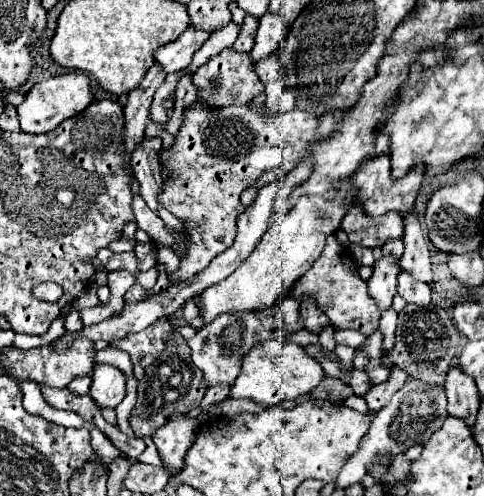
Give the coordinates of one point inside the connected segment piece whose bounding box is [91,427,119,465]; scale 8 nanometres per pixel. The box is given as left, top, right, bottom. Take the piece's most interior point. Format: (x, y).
(102, 445)

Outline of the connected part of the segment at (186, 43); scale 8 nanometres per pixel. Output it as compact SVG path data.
M189 25L189 29L175 39L173 43L159 47L155 51L155 61L161 63L161 67L165 69L165 73L173 73L179 71L183 67L187 67L193 59L193 53L209 39L211 35L207 35L207 31L195 31L195 25Z

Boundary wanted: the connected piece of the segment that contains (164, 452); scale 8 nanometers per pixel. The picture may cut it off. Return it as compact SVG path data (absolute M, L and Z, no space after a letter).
M175 415L175 419L167 419L167 425L159 427L153 435L153 443L163 457L163 465L171 471L171 475L179 473L183 467L183 457L191 443L195 441L195 431L199 427L197 417Z

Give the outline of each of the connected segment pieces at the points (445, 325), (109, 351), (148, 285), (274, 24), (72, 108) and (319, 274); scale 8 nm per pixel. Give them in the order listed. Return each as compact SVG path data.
M439 307L439 321L437 313L429 309L429 321L411 321L405 319L405 309L399 313L399 323L395 331L395 347L391 351L381 355L381 365L383 367L401 367L405 369L411 377L421 379L429 385L443 385L445 383L445 373L449 365L453 363L453 357L457 355L459 347L459 331L453 327L453 321L445 315L445 311Z
M107 347L107 349L103 349L103 351L97 351L97 353L95 353L95 363L101 363L101 361L107 361L109 365L119 367L119 369L125 373L125 377L135 377L135 375L133 375L133 363L131 363L129 355L127 355L125 351L121 351L121 349Z
M152 267L146 272L140 272L136 280L137 283L140 283L145 289L152 289L155 285L158 277L158 271L156 267Z
M263 15L263 19L259 21L255 47L251 49L253 61L257 63L263 57L267 57L279 45L279 41L285 39L287 31L289 27L287 23L283 23L283 19L279 19L279 15Z
M69 73L69 75L59 75L51 77L47 81L41 81L29 89L25 95L23 103L17 105L19 113L19 123L21 131L25 133L49 133L53 131L61 121L81 113L89 103L93 101L89 77L83 73Z
M333 235L327 237L325 249L319 259L315 259L311 269L293 285L291 295L295 295L297 299L311 295L337 329L355 329L363 335L371 335L379 327L381 311L379 307L375 307L375 299L371 299L369 295L367 283L359 277L353 255L343 245L339 245Z

